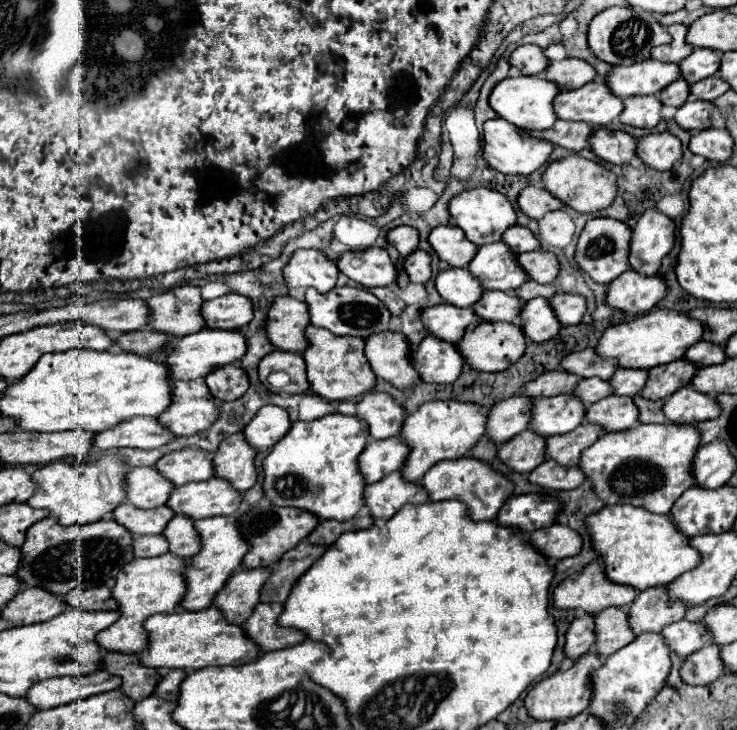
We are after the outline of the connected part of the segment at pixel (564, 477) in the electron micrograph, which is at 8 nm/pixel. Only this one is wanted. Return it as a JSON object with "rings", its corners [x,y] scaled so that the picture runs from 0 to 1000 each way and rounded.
{"rings":[[[739,629],[729,642],[718,648],[718,659],[734,664],[737,670],[753,670],[753,673],[772,673],[786,667],[794,659],[794,648],[788,640],[761,640],[750,634],[750,629]]]}

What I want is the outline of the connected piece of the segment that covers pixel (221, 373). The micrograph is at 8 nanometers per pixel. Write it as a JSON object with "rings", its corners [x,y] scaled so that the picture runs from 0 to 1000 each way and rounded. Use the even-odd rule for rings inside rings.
{"rings":[[[305,500],[286,508],[281,516],[281,530],[286,541],[297,549],[324,547],[338,533],[338,519],[324,500]]]}

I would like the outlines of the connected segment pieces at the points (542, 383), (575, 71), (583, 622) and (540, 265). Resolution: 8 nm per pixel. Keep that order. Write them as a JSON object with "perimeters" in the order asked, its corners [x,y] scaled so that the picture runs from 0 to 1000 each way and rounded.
{"perimeters":[[[[742,508],[734,516],[729,516],[726,522],[715,525],[707,538],[715,544],[750,544],[750,541],[761,541],[761,538],[777,538],[777,530],[783,530],[783,525],[788,522],[786,514],[769,511],[769,508]]],[[[764,81],[748,86],[737,103],[745,105],[750,114],[756,114],[758,125],[772,125],[772,122],[786,122],[794,114],[805,111],[810,100],[799,86],[788,81]]],[[[786,842],[769,862],[767,897],[772,903],[783,903],[791,895],[805,889],[805,842]]],[[[718,344],[718,347],[704,347],[701,349],[704,363],[715,374],[718,382],[729,388],[750,388],[750,382],[758,374],[758,360],[756,352],[745,344]]]]}

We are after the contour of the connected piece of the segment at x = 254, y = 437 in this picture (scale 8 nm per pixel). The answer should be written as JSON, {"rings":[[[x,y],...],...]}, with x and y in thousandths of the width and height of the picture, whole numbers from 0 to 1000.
{"rings":[[[360,555],[349,563],[349,568],[343,571],[343,577],[330,588],[335,604],[351,615],[368,615],[370,610],[376,610],[387,593],[392,593],[392,566],[376,555]]]}

